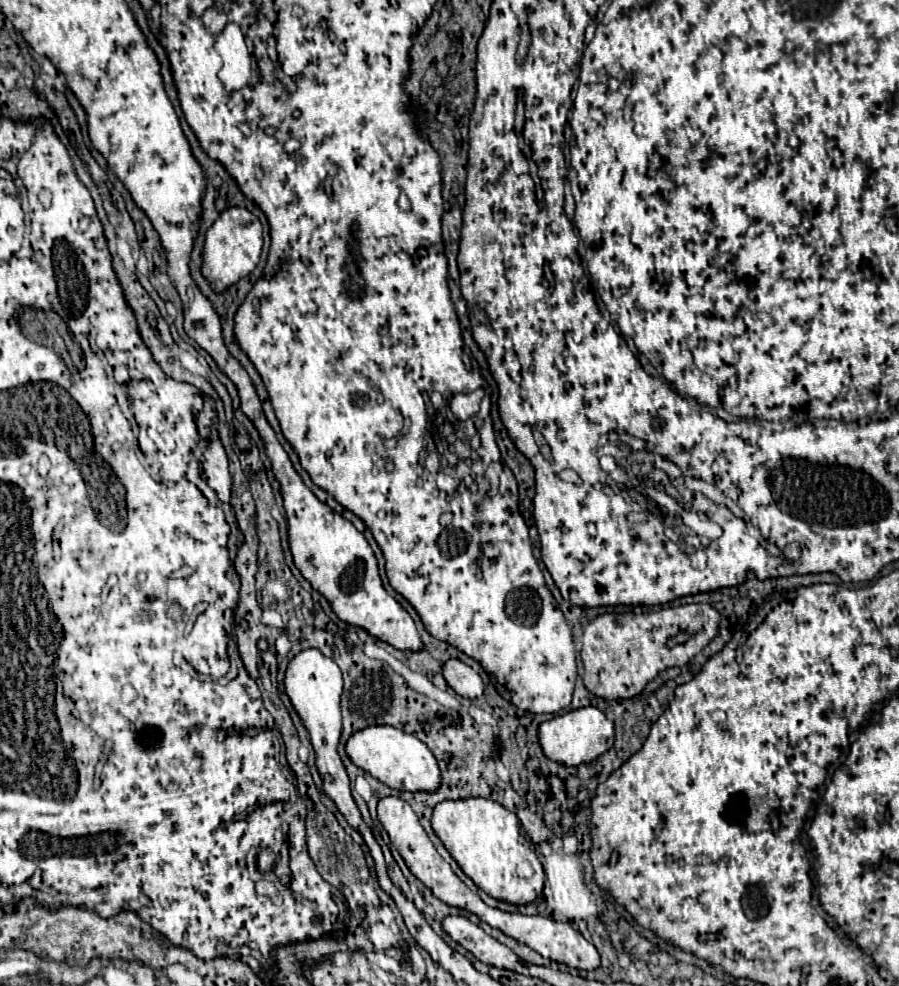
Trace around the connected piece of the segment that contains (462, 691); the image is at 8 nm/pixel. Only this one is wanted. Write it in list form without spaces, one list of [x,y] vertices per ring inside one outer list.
[[[450,658],[444,666],[442,666],[442,674],[444,680],[448,682],[448,686],[462,698],[478,698],[482,696],[482,678],[478,676],[478,672],[474,672],[468,664],[460,662],[458,658]]]

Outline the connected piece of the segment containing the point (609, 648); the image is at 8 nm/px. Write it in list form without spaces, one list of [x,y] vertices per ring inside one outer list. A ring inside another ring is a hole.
[[[710,604],[668,606],[656,612],[600,614],[584,628],[581,659],[584,686],[604,698],[622,700],[640,694],[658,672],[688,664],[716,636],[720,614]]]

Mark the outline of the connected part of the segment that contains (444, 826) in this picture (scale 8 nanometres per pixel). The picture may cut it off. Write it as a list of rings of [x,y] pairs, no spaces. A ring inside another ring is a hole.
[[[488,798],[444,800],[434,806],[432,828],[442,840],[462,872],[488,896],[510,904],[530,904],[542,894],[544,870],[536,858],[534,846],[526,838],[520,820],[514,812]],[[528,862],[534,870],[532,878],[520,878],[516,866]]]

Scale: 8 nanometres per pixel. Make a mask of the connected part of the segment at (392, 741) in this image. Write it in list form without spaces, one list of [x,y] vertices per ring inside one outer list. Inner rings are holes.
[[[368,726],[354,732],[346,742],[346,754],[352,764],[370,772],[390,788],[408,792],[432,792],[440,786],[440,770],[428,746],[412,734],[406,734],[404,730],[398,730],[394,726]]]

